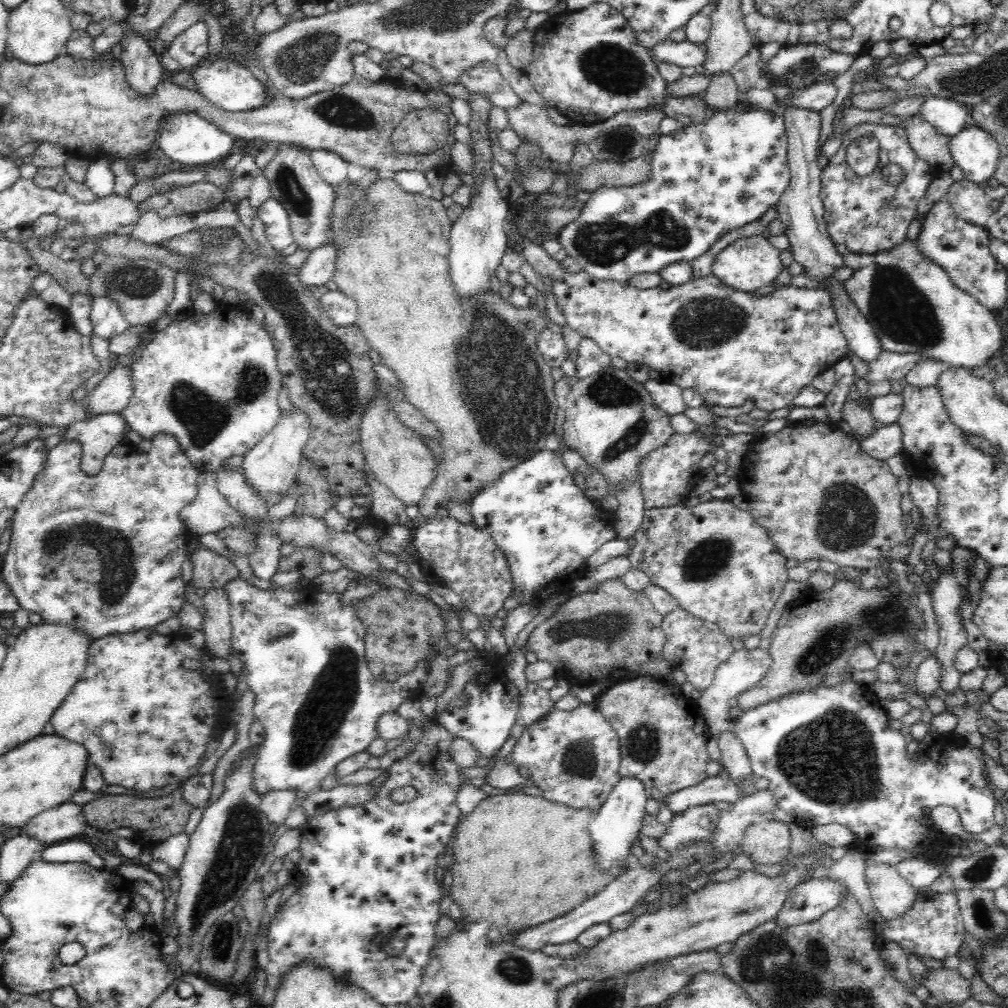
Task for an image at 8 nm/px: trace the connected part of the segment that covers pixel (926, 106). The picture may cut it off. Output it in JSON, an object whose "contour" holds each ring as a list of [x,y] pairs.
{"contour":[[[928,96],[921,106],[922,119],[929,123],[941,136],[954,137],[966,125],[970,107],[956,100]]]}

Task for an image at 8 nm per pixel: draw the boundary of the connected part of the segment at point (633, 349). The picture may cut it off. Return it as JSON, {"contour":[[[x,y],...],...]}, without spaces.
{"contour":[[[514,226],[508,227],[508,233],[512,246],[520,248],[523,254],[524,261],[530,264],[532,268],[540,274],[542,278],[549,278],[552,283],[551,292],[556,301],[558,310],[564,316],[567,326],[579,332],[583,338],[590,338],[596,342],[602,352],[609,354],[612,358],[622,358],[626,362],[636,362],[649,366],[652,370],[660,371],[663,382],[676,384],[680,389],[682,388],[696,388],[696,392],[702,395],[708,404],[715,404],[716,406],[724,406],[724,408],[738,408],[744,406],[748,400],[753,402],[754,408],[764,410],[764,412],[774,412],[774,410],[782,410],[782,408],[790,407],[794,398],[800,395],[800,392],[811,385],[815,376],[818,376],[825,370],[833,368],[834,364],[842,357],[847,356],[847,342],[846,337],[843,336],[842,329],[839,328],[838,313],[834,310],[834,300],[832,298],[832,289],[824,289],[822,287],[813,289],[808,286],[805,287],[775,287],[767,295],[756,295],[754,292],[744,292],[734,287],[726,286],[720,282],[714,275],[710,274],[704,278],[690,279],[682,284],[671,285],[668,289],[661,289],[656,286],[648,290],[640,290],[634,286],[628,286],[627,283],[618,281],[603,281],[594,278],[590,273],[584,269],[579,268],[575,271],[569,271],[563,262],[558,262],[550,257],[550,254],[542,248],[530,243],[526,238],[518,243],[517,228]]]}

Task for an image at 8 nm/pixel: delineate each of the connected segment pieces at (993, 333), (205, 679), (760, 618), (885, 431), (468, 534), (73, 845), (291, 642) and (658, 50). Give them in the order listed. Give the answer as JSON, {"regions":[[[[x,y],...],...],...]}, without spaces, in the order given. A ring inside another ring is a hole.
{"regions":[[[[916,240],[875,256],[868,266],[854,270],[841,288],[873,326],[883,350],[922,353],[954,367],[976,370],[997,357],[1002,329],[996,314],[958,290],[939,266],[918,253]]],[[[155,629],[135,631],[131,634],[122,634],[100,638],[90,645],[88,648],[88,660],[86,660],[85,670],[82,671],[78,682],[72,687],[72,690],[66,695],[64,702],[54,711],[51,719],[52,726],[56,729],[58,736],[69,740],[70,742],[78,742],[87,752],[87,760],[95,764],[101,775],[103,776],[106,787],[109,790],[121,791],[137,789],[140,792],[148,792],[148,790],[160,790],[164,786],[170,784],[180,784],[182,780],[200,774],[200,768],[208,744],[214,739],[214,726],[220,730],[220,726],[225,728],[232,723],[230,719],[230,709],[232,708],[232,693],[230,690],[231,683],[228,679],[222,678],[215,670],[213,658],[209,655],[205,648],[195,648],[188,640],[175,639],[174,635],[162,636]],[[189,660],[198,661],[200,668],[188,669]]],[[[712,498],[688,508],[682,504],[645,510],[633,536],[636,544],[628,552],[633,568],[644,572],[651,584],[666,590],[682,611],[712,623],[730,641],[760,635],[789,581],[786,555],[774,545],[769,530],[728,499]]],[[[895,422],[879,428],[870,438],[859,440],[859,443],[860,450],[874,460],[885,461],[902,452],[901,432]]],[[[435,515],[426,524],[417,528],[413,544],[417,550],[415,560],[429,582],[451,588],[458,593],[462,601],[468,604],[470,611],[483,618],[481,626],[488,625],[492,618],[498,616],[504,601],[512,592],[512,582],[505,556],[485,530],[478,528],[473,521],[462,523],[449,515]]],[[[74,839],[45,845],[39,852],[38,859],[42,862],[62,865],[82,862],[96,870],[105,869],[103,859],[94,853],[88,843]]],[[[240,576],[234,578],[224,586],[227,596],[230,600],[231,606],[231,648],[233,652],[238,655],[242,661],[242,669],[247,672],[247,682],[249,688],[256,694],[255,705],[253,707],[253,714],[255,718],[260,719],[262,725],[266,729],[266,738],[260,744],[258,756],[256,756],[256,770],[254,770],[254,789],[256,793],[262,796],[265,792],[271,790],[304,790],[304,792],[311,793],[318,791],[319,785],[332,772],[335,766],[345,758],[350,758],[358,752],[366,751],[366,747],[372,740],[376,740],[376,722],[378,718],[384,713],[396,713],[399,704],[404,700],[412,700],[423,696],[421,686],[426,680],[425,674],[427,662],[422,662],[418,667],[414,668],[412,672],[401,676],[393,683],[378,682],[374,675],[366,667],[366,658],[364,655],[364,642],[362,623],[356,619],[354,615],[354,606],[343,606],[339,600],[341,595],[337,594],[318,594],[317,596],[304,596],[304,592],[287,592],[283,591],[282,587],[276,586],[275,592],[263,592],[259,588],[250,586]]],[[[667,37],[654,46],[652,55],[658,57],[660,61],[669,62],[681,68],[694,66],[700,70],[706,64],[708,51],[706,51],[704,43],[698,45],[688,42],[686,39],[677,42]]]]}

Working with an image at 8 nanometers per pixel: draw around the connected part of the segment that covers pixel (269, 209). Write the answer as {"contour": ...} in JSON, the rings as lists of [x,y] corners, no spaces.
{"contour":[[[268,195],[256,210],[270,246],[278,253],[293,244],[289,214],[274,196]]]}

